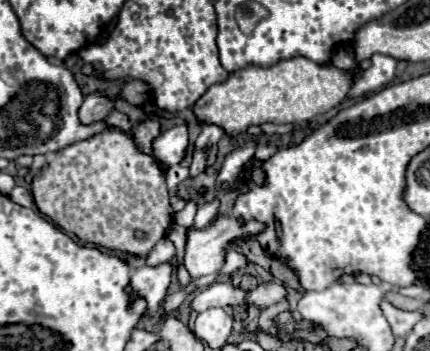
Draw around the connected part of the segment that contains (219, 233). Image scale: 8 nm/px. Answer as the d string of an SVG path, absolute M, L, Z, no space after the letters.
M220 216L212 222L212 226L196 230L188 230L184 266L192 278L200 278L212 274L224 266L224 252L236 238L246 238L250 234L260 232L260 224L244 222L240 224L234 218Z

